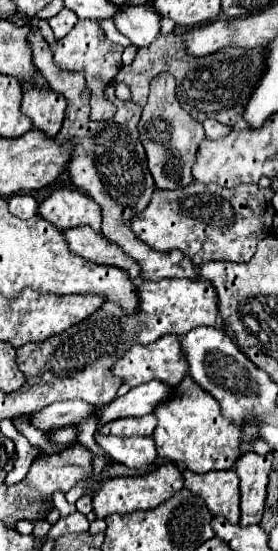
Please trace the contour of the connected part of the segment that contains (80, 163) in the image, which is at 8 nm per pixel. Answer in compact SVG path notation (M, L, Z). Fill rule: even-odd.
M29 21L29 33L27 41L31 43L31 55L33 55L33 65L35 69L47 79L53 91L59 91L67 99L67 111L65 111L65 121L61 127L61 133L55 137L59 143L63 141L73 141L73 157L69 161L69 173L73 183L87 193L99 207L101 207L101 233L117 243L129 257L133 257L141 265L141 279L145 281L161 281L161 279L199 279L195 273L193 263L183 257L179 251L167 251L159 253L151 247L147 247L143 241L139 241L131 227L129 219L143 211L151 199L151 193L155 191L153 177L147 169L147 157L145 149L139 141L139 131L137 123L141 117L143 107L135 105L133 101L119 101L115 97L115 87L109 85L105 87L107 99L111 99L117 107L117 115L111 121L91 121L89 119L89 89L85 83L83 73L71 73L71 71L61 71L53 63L53 51L49 43L43 39L37 21Z

